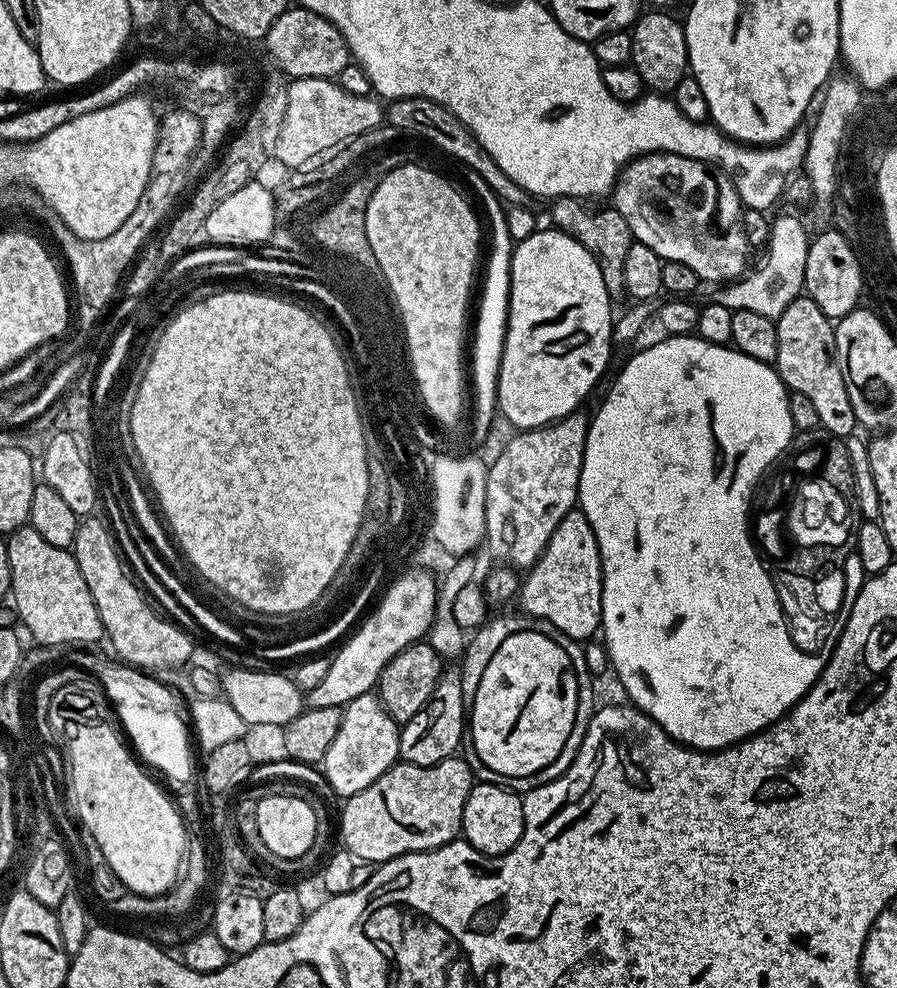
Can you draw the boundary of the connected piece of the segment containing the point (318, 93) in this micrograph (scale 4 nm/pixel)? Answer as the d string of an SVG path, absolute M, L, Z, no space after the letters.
M302 78L288 84L286 110L278 131L280 160L289 170L316 168L334 158L352 139L383 125L386 112L372 96L346 94L335 79Z

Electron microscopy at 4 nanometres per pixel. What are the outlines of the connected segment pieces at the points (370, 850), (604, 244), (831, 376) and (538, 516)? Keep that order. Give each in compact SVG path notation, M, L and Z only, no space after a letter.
M459 755L434 766L397 762L366 790L347 797L340 812L343 847L373 862L393 860L407 852L430 852L457 839L464 819L466 798L474 777L472 768Z
M558 196L551 201L552 220L557 229L566 232L574 237L598 262L598 270L602 270L602 282L606 282L606 290L613 298L623 297L624 275L622 266L626 266L626 254L630 251L630 246L634 242L634 237L626 218L616 211L615 207L600 208L595 212L592 208L587 208L587 203L581 202L575 196Z
M806 294L790 302L775 319L778 330L778 354L774 367L789 393L797 392L810 398L820 419L820 428L833 437L847 438L857 431L854 406L846 394L846 382L836 360L836 330L833 321Z
M577 410L543 428L517 431L516 437L497 454L496 461L487 465L484 539L493 561L503 562L517 570L531 568L544 552L554 530L558 530L558 522L562 522L562 518L566 518L566 514L577 507L590 423L589 417L584 417L582 413Z

